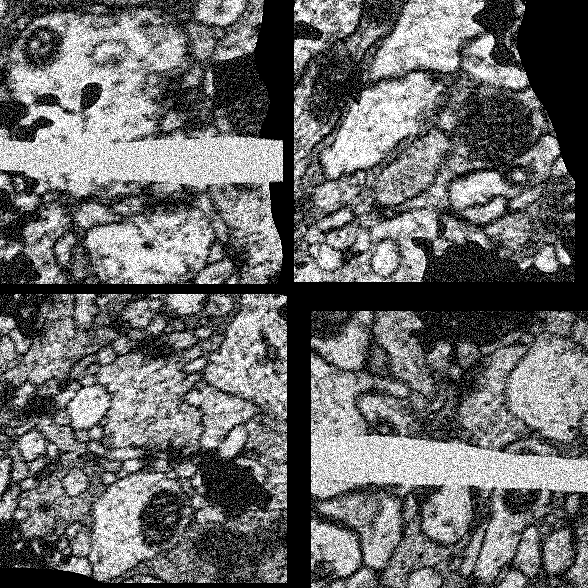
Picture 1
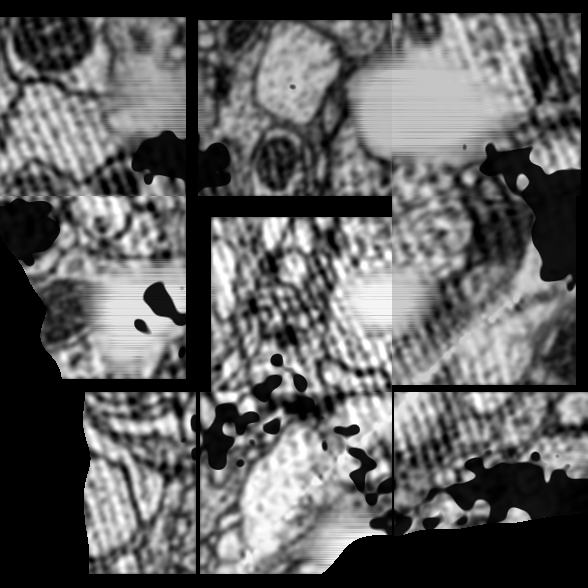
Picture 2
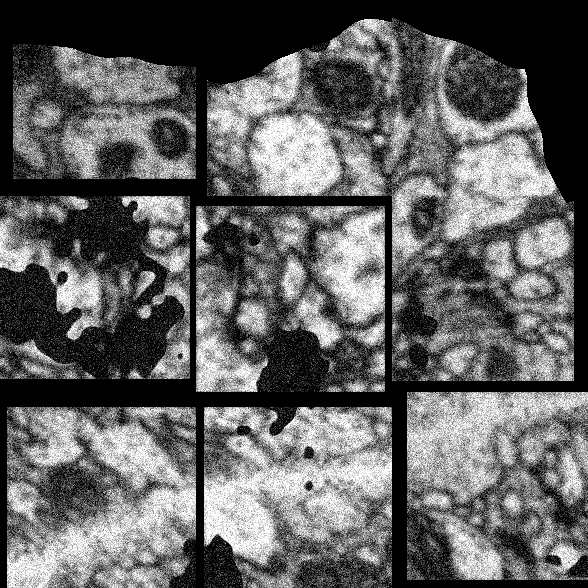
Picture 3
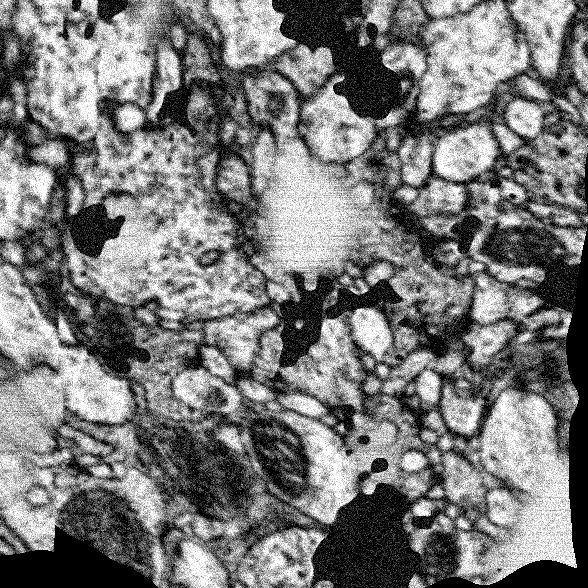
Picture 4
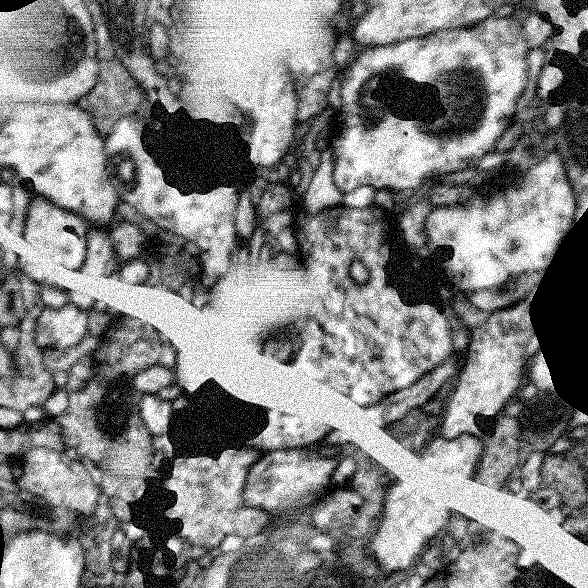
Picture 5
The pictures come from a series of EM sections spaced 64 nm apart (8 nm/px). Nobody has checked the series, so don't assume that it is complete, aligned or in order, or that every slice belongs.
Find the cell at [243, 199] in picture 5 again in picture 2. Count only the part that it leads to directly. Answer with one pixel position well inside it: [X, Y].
[303, 237]

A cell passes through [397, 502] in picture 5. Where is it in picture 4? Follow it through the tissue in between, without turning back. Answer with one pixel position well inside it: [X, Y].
[72, 376]

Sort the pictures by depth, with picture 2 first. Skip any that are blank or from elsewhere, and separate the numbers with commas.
2, 1, 4, 3, 5

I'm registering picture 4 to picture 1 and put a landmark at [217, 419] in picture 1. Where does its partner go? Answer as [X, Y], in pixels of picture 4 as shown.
[238, 336]

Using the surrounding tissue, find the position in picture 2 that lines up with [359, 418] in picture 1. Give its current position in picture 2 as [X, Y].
[116, 140]

